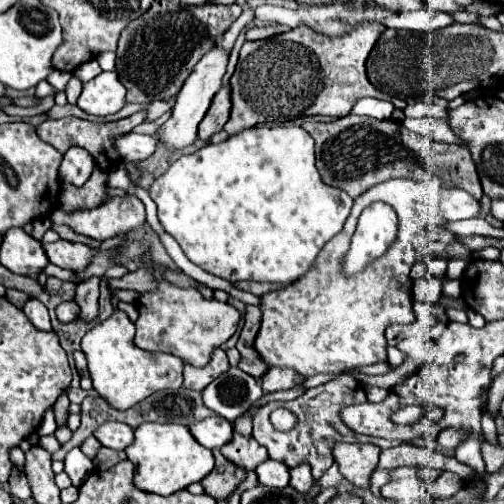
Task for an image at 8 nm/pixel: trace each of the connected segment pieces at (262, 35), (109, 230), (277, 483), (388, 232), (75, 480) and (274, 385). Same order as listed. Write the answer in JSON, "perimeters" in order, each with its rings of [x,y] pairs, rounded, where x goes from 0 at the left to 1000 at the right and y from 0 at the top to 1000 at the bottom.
{"perimeters":[[[[530,50],[530,54],[502,54],[490,62],[490,77],[494,81],[510,81],[510,77],[534,77],[534,73],[546,73],[554,65],[565,65],[573,62],[573,54],[562,54],[562,50]]],[[[252,383],[248,391],[208,395],[208,403],[188,415],[149,419],[141,427],[113,415],[105,419],[101,438],[129,442],[157,466],[208,478],[236,462],[256,462],[260,454],[280,450],[288,442],[288,407],[276,391]]],[[[530,911],[506,931],[506,938],[510,938],[514,962],[546,966],[546,970],[562,970],[573,962],[573,931],[558,915]]],[[[736,403],[712,431],[696,494],[685,514],[685,542],[720,538],[740,514],[756,510],[788,466],[788,427],[768,403]]],[[[141,891],[129,907],[129,938],[137,942],[141,958],[149,966],[161,966],[165,954],[173,950],[173,942],[188,931],[185,915],[177,907],[169,907],[157,891]]],[[[538,728],[518,752],[518,768],[522,776],[558,776],[558,772],[577,772],[601,756],[605,748],[593,744],[589,736],[577,736],[569,728]]]]}

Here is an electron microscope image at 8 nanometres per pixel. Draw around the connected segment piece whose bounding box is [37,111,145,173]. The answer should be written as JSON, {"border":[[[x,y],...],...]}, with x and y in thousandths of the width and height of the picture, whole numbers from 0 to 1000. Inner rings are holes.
{"border":[[[276,220],[252,236],[240,236],[240,240],[228,240],[228,244],[185,244],[185,240],[165,240],[165,236],[153,236],[153,232],[125,232],[125,236],[93,236],[85,240],[81,248],[73,248],[73,268],[105,288],[117,304],[133,304],[133,296],[141,292],[161,292],[169,300],[177,300],[177,308],[188,315],[188,327],[196,327],[200,339],[216,343],[224,339],[236,323],[240,323],[240,308],[228,300],[228,276],[248,268],[248,264],[260,264],[268,248],[284,244],[284,232],[288,220]]]}

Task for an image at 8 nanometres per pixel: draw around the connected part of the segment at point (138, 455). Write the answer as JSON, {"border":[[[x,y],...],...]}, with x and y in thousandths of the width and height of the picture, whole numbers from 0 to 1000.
{"border":[[[284,839],[268,851],[264,879],[248,891],[252,911],[268,923],[264,958],[280,974],[308,982],[339,982],[371,962],[399,954],[419,938],[427,911],[415,891],[395,883],[371,847],[351,839]]]}

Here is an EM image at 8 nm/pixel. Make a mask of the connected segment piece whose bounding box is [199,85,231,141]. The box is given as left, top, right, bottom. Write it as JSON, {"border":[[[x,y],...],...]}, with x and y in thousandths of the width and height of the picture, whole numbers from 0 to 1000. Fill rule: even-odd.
{"border":[[[442,169],[435,188],[427,188],[407,236],[395,244],[395,276],[411,280],[423,264],[438,260],[454,236],[454,224],[458,224],[458,173]]]}

